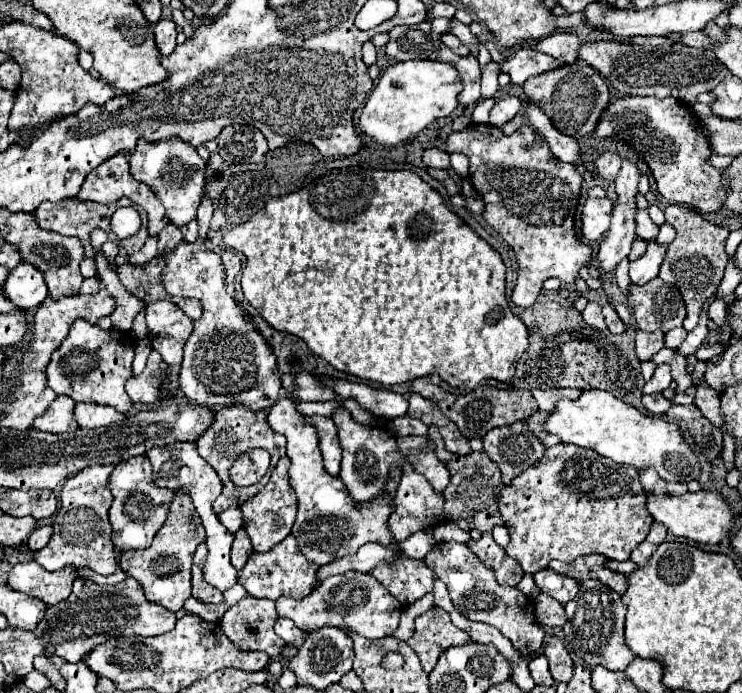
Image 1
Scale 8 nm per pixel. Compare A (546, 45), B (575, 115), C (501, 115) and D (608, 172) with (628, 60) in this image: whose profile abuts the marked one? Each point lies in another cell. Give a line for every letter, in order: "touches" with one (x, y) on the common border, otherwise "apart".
A: touches (578, 52)
B: touches (598, 72)
C: apart
D: apart

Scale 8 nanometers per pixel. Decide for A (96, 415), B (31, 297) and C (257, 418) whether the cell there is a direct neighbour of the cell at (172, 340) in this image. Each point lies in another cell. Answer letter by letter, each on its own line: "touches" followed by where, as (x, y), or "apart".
A: apart
B: apart
C: apart

